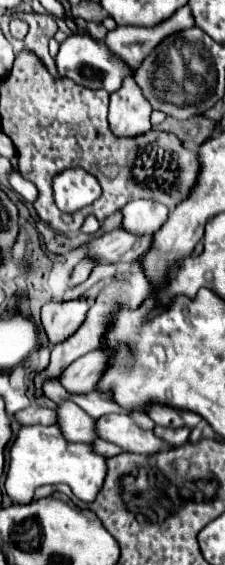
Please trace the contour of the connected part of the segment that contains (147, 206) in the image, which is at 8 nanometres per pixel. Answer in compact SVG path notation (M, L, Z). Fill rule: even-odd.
M132 200L122 210L124 230L130 234L154 234L168 220L168 208L150 200Z

